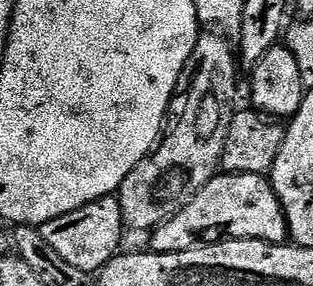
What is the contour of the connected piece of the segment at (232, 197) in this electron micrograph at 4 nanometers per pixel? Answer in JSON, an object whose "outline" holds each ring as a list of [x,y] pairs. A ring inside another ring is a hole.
{"outline":[[[220,172],[209,183],[205,183],[205,187],[201,187],[201,191],[197,191],[195,198],[187,202],[184,209],[177,211],[177,215],[173,215],[153,230],[150,234],[149,249],[153,253],[176,253],[177,251],[194,249],[197,243],[202,241],[215,243],[220,239],[267,241],[270,245],[282,245],[286,242],[288,235],[287,220],[284,219],[283,208],[266,176]]]}

